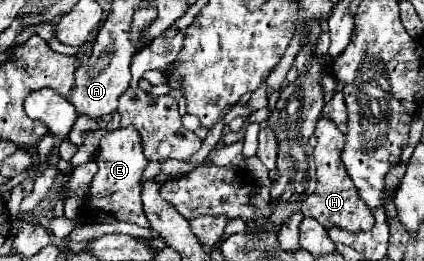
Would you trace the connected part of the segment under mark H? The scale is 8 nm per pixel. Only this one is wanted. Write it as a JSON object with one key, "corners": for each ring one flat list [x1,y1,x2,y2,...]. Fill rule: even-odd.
{"corners":[[320,117,314,129,314,135,318,139,318,145,314,149,314,161,316,161,316,173,318,173,318,185,314,193,302,201,302,213,304,217,316,219,320,225,336,225,346,231,368,231,374,225,372,211,368,211,368,205,358,197,358,189,348,177,344,163,340,161,340,153,344,149,344,135,336,129,332,119]]}

